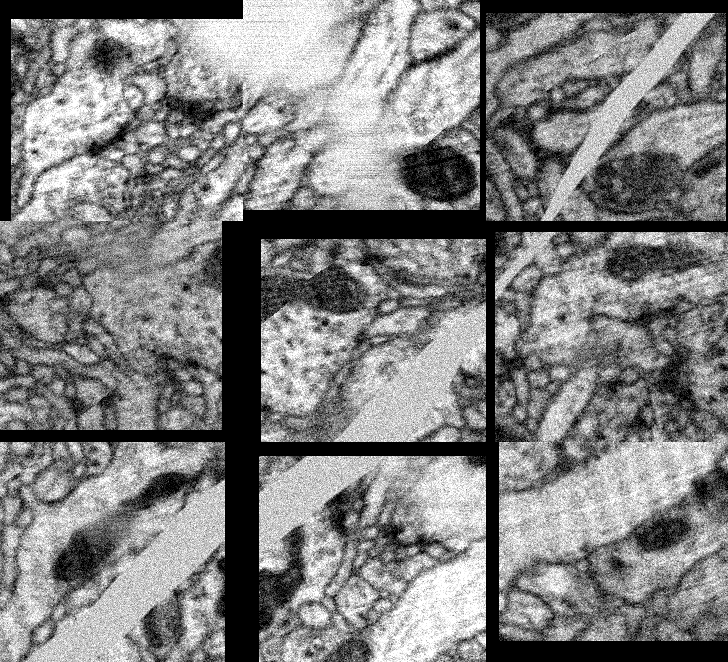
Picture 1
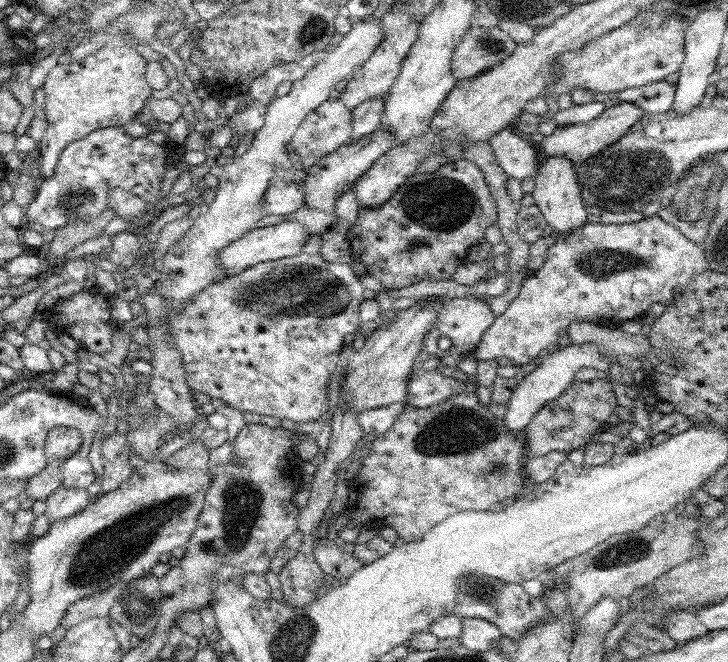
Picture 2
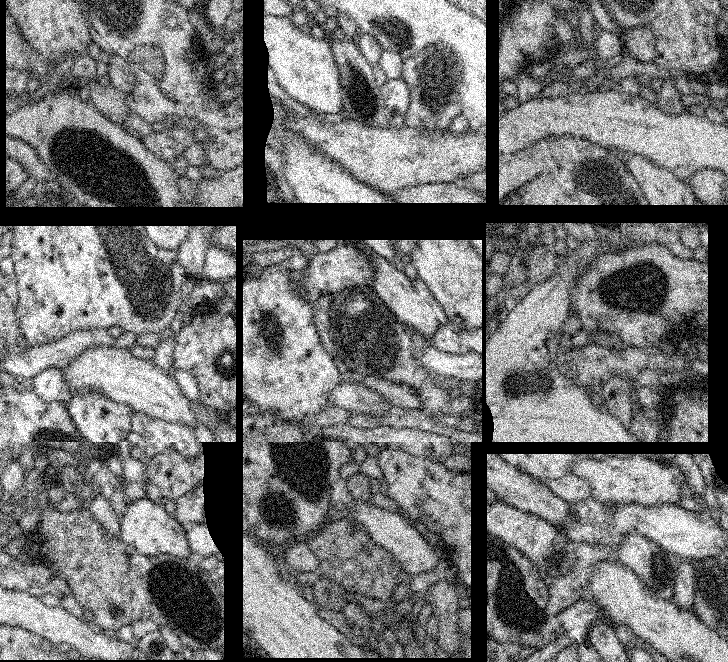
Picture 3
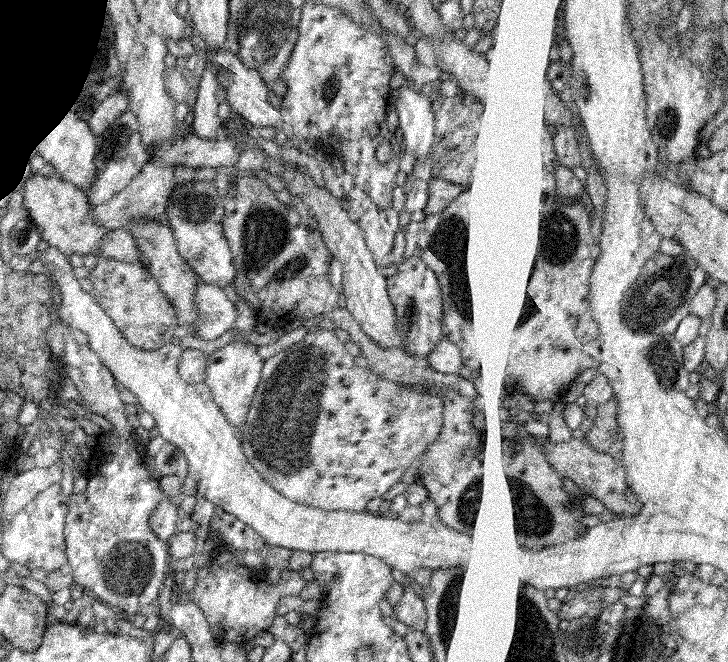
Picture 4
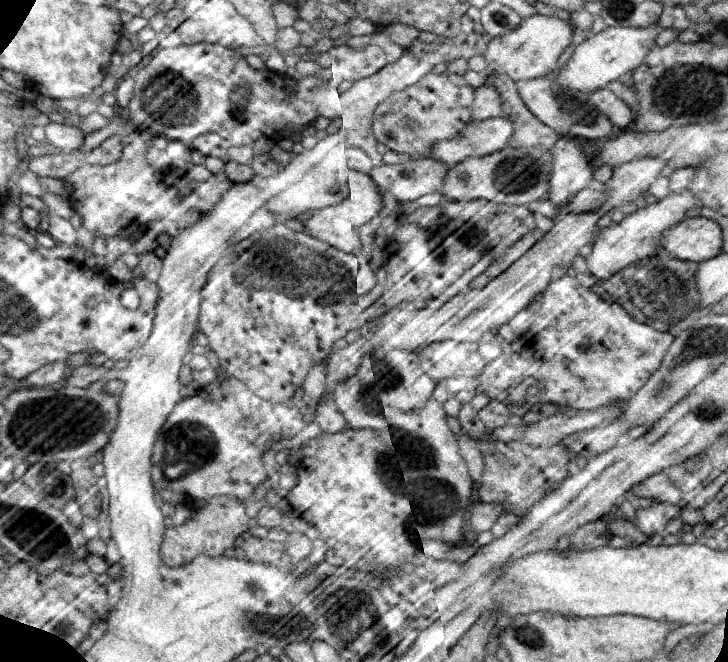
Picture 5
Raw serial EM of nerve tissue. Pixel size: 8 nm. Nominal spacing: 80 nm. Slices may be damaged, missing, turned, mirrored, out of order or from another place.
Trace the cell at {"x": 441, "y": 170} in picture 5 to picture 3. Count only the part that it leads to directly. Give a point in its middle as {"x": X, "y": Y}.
{"x": 221, "y": 265}

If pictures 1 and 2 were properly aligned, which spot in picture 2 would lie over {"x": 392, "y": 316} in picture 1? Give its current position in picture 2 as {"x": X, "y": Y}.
{"x": 374, "y": 319}

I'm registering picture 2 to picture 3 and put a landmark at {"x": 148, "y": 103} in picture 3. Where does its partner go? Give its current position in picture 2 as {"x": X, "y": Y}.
{"x": 73, "y": 475}

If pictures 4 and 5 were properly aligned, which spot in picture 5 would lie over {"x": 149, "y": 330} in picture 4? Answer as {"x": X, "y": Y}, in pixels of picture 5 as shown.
{"x": 393, "y": 124}

